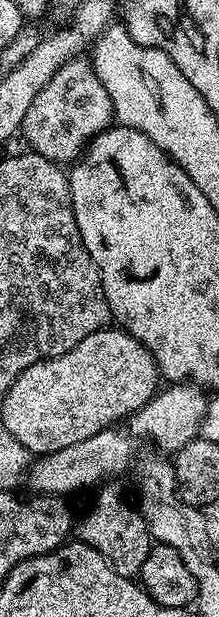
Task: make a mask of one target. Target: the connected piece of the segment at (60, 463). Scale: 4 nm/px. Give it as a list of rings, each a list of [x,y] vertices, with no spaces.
[[[108,429],[89,437],[89,441],[77,441],[77,445],[69,445],[69,449],[57,449],[57,453],[40,455],[29,468],[32,492],[41,495],[70,496],[70,491],[83,491],[86,487],[95,489],[104,481],[114,480],[123,470],[133,463],[131,454],[135,447],[131,439],[120,429]]]

